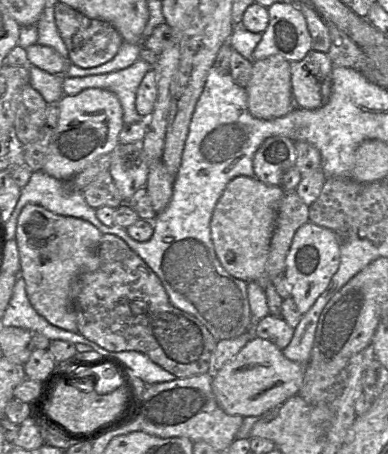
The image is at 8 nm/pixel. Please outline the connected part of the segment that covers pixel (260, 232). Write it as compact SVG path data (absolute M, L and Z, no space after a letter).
M240 175L232 179L218 200L211 219L211 237L217 258L223 268L232 276L245 282L258 280L265 270L269 256L275 221L284 190L268 185L256 177Z

